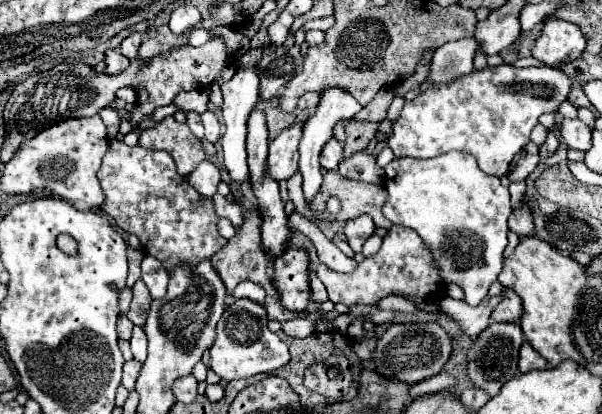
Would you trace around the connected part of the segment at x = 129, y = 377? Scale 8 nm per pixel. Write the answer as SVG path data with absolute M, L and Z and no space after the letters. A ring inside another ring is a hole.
M130 359L124 363L124 377L122 377L122 385L128 389L128 391L134 391L134 383L140 375L140 367L142 363L136 361L136 359Z

